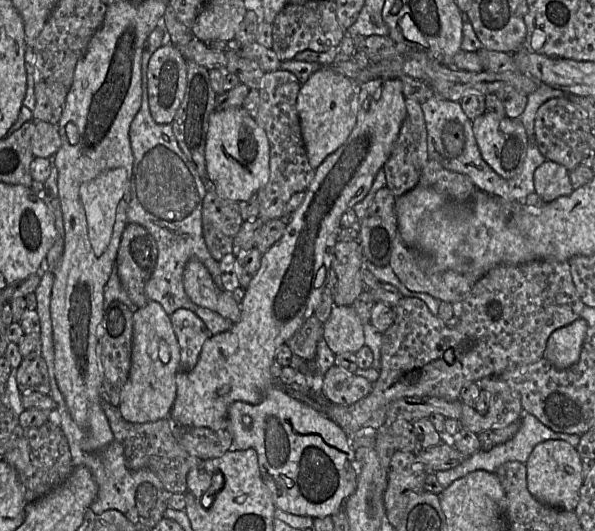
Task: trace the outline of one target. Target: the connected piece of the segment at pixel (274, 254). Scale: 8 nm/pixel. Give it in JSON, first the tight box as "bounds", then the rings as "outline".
{"bounds":[168,78,406,427],"outline":[[[399,78],[372,79],[357,83],[357,121],[343,145],[330,154],[315,169],[315,176],[305,191],[305,197],[287,223],[283,236],[264,254],[261,266],[244,289],[240,305],[240,320],[225,332],[212,335],[205,341],[196,366],[189,372],[179,371],[175,381],[176,398],[168,418],[174,425],[183,427],[211,427],[227,415],[230,404],[241,400],[250,404],[260,403],[266,391],[275,387],[279,378],[272,376],[270,368],[278,349],[287,343],[303,323],[314,316],[322,293],[328,285],[328,268],[331,265],[331,250],[338,241],[342,229],[341,216],[369,193],[378,171],[383,170],[401,125],[406,118],[403,83]]]}

